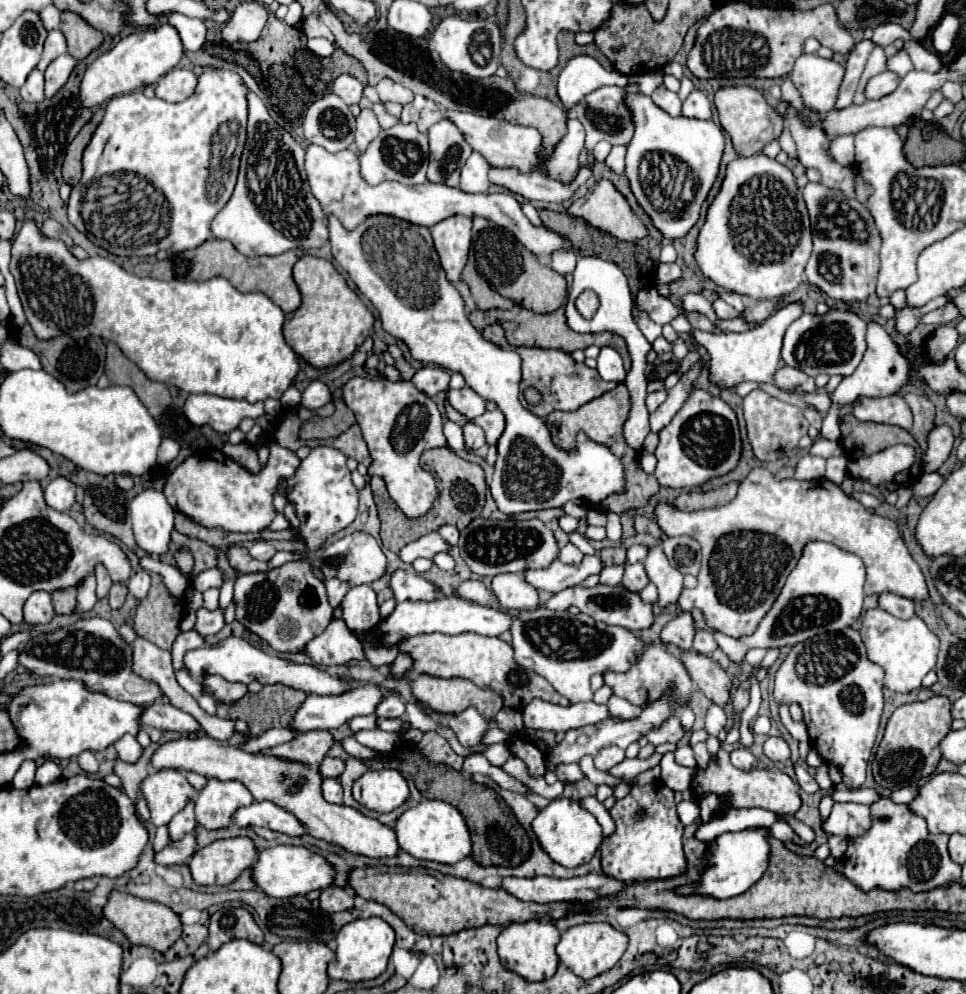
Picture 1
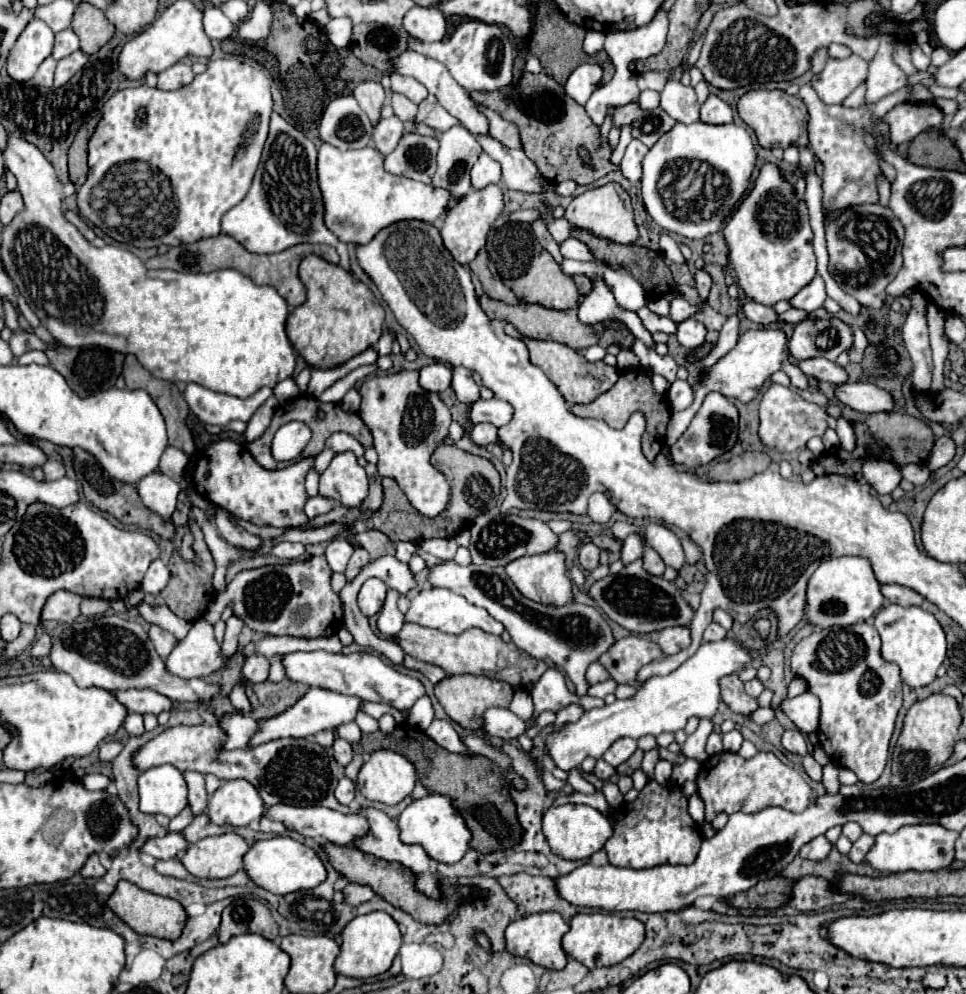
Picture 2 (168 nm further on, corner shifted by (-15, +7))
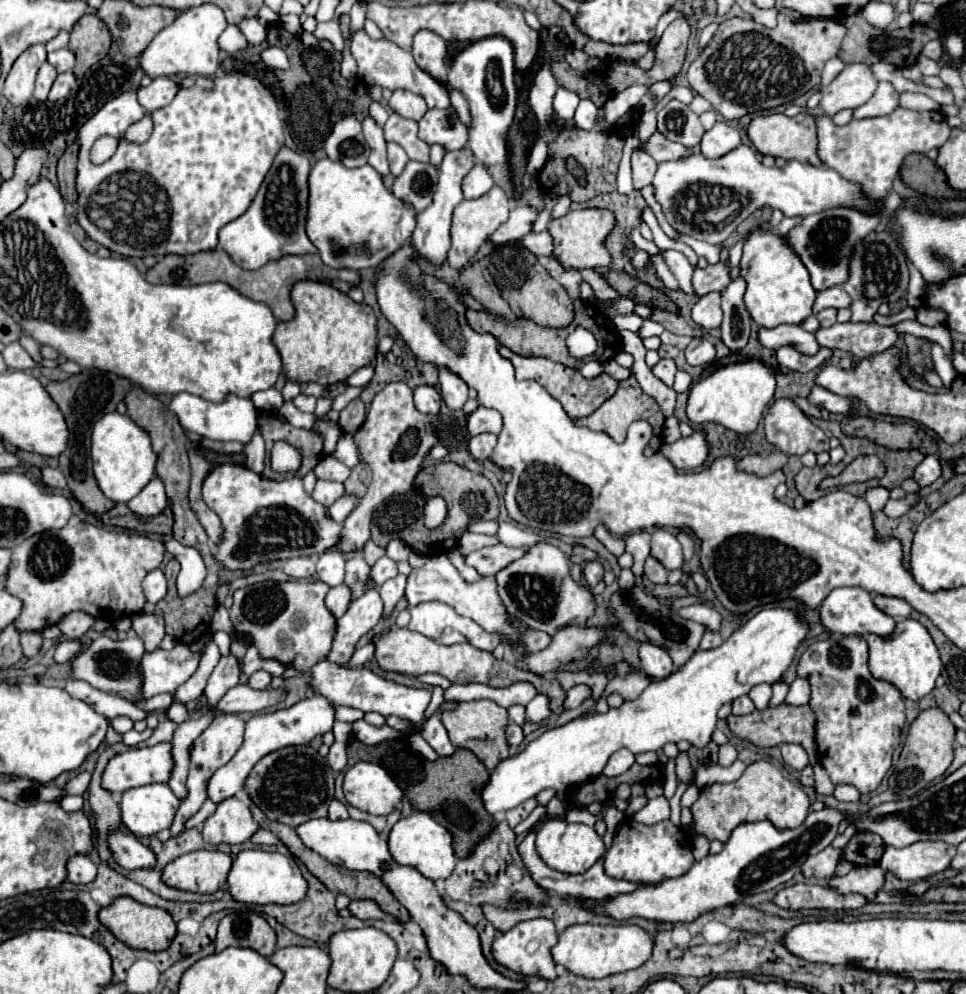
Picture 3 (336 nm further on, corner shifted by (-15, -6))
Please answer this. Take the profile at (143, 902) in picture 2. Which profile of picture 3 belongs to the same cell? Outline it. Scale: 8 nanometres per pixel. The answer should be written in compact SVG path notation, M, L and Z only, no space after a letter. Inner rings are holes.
M117 897L111 905L103 907L99 911L99 921L127 947L131 949L147 949L147 951L163 951L173 941L177 927L171 915L159 907L149 907L143 903L137 903L131 897Z

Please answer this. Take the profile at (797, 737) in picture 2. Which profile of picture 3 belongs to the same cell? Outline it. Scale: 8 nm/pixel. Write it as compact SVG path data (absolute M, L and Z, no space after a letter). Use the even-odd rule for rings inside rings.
M785 743L785 745L781 745L779 749L781 749L781 755L783 755L783 761L785 761L789 767L801 771L803 767L809 765L807 753L805 753L805 749L803 749L801 745L789 745L789 743Z

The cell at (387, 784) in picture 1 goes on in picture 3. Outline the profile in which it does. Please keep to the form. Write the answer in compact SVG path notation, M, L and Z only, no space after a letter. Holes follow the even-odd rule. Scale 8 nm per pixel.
M367 761L345 769L343 793L349 805L371 815L387 815L403 799L403 791L395 785L389 773Z

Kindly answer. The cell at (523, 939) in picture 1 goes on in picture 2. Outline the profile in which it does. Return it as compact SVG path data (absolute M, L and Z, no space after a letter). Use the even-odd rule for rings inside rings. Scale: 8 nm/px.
M557 912L527 914L525 918L519 918L519 920L515 920L507 926L507 930L505 930L507 950L513 956L529 958L537 966L543 966L543 968L549 968L549 970L563 970L565 964L567 964L567 954L561 946L561 938L563 938L565 932L569 932L569 924Z

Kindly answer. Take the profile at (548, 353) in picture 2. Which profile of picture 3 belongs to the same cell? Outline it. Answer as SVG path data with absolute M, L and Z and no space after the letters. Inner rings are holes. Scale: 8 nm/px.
M499 347L499 355L513 363L517 379L533 379L539 385L543 385L549 391L549 395L563 405L565 413L571 419L581 419L581 417L591 415L603 401L607 401L617 391L617 381L611 379L607 373L601 373L595 379L585 379L577 369L559 365L559 363L545 359L545 357L521 357L521 355L515 355L513 351L505 349L505 347Z

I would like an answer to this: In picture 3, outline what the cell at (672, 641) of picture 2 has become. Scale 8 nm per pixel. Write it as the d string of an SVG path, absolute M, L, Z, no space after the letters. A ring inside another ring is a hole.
M641 643L639 659L641 659L641 671L647 677L663 679L673 671L673 661L667 655L667 651L659 649L659 647L651 645L651 643Z

